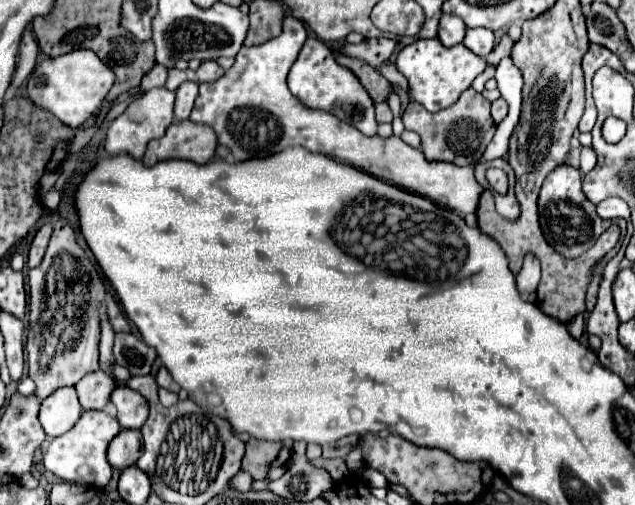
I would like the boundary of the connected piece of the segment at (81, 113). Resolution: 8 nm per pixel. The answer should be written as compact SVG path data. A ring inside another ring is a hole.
M77 49L61 57L43 59L27 79L29 99L51 111L63 125L79 129L105 101L109 89L115 83L115 73L89 49Z

